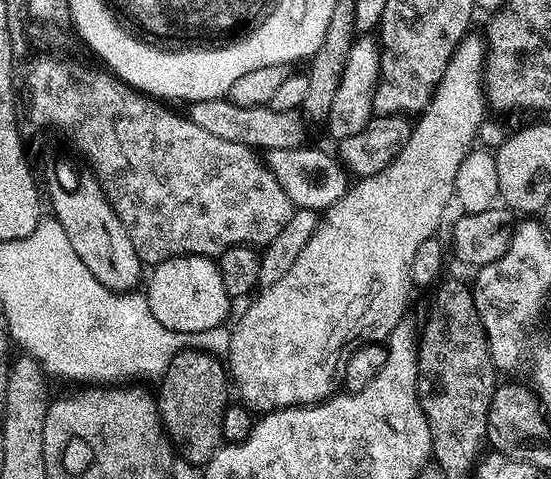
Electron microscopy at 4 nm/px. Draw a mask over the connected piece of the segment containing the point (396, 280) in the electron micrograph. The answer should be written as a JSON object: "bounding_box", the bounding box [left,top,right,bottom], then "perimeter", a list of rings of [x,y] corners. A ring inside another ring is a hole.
{"bounding_box":[228,33,488,413],"perimeter":[[[475,33],[466,34],[456,45],[452,57],[448,61],[448,69],[444,69],[444,77],[440,77],[437,89],[430,98],[430,103],[426,110],[417,116],[416,122],[411,126],[410,136],[404,145],[404,149],[399,153],[391,163],[380,173],[368,175],[357,180],[358,184],[351,186],[346,195],[327,207],[324,212],[324,220],[321,222],[314,238],[303,249],[301,255],[296,258],[292,267],[288,269],[284,277],[280,278],[276,284],[271,287],[263,287],[249,300],[250,304],[246,307],[246,312],[238,319],[238,324],[233,324],[230,333],[230,353],[228,356],[228,371],[232,376],[232,383],[238,386],[241,402],[257,409],[259,412],[269,413],[279,410],[283,407],[305,407],[312,403],[320,403],[324,399],[330,398],[339,390],[338,378],[342,375],[342,370],[346,367],[346,362],[350,359],[350,354],[357,347],[362,347],[365,343],[385,344],[389,339],[392,329],[403,322],[406,311],[406,302],[410,299],[412,284],[410,282],[410,262],[416,253],[416,248],[423,241],[435,238],[439,234],[438,226],[442,223],[442,218],[446,215],[446,206],[452,203],[454,199],[454,186],[456,185],[456,173],[460,169],[460,161],[475,146],[474,138],[478,135],[478,130],[482,127],[482,122],[486,119],[488,112],[488,96],[486,94],[486,84],[484,76],[488,70],[488,43],[485,38],[482,39]]]}

